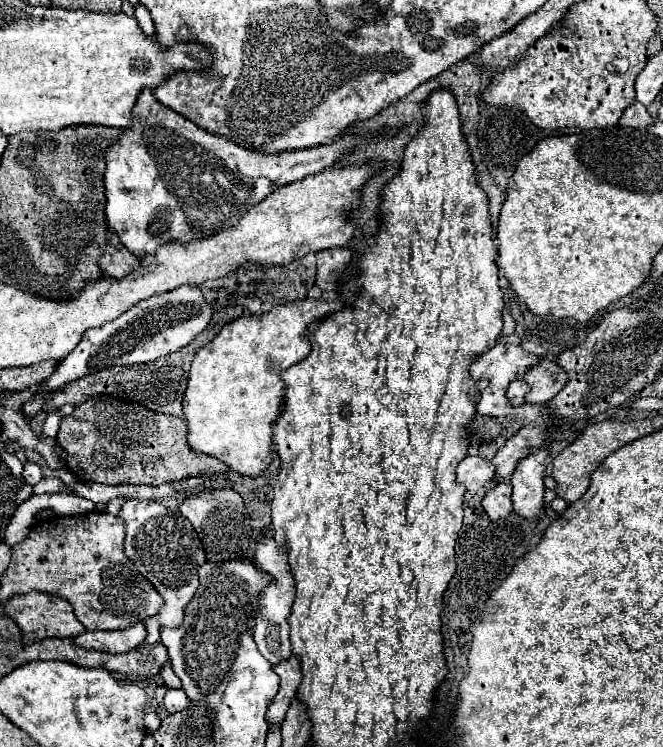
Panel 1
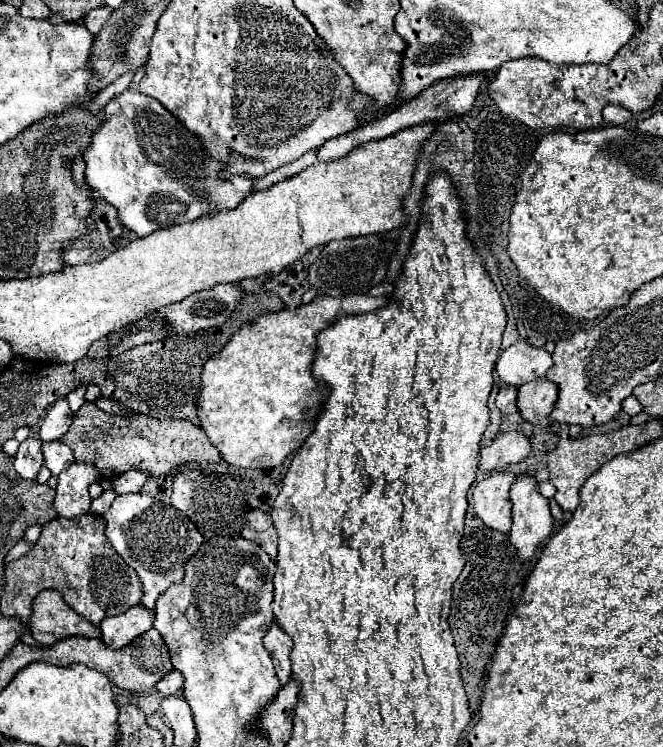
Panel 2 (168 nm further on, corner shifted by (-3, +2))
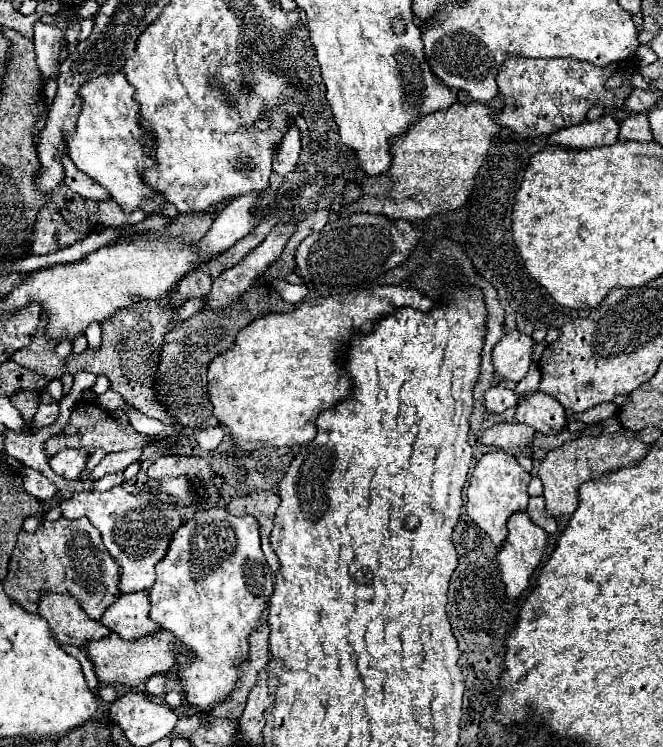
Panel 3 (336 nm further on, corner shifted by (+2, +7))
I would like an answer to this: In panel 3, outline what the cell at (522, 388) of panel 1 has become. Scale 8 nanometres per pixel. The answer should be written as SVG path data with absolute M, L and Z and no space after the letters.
M496 384L492 386L486 394L484 394L484 406L490 410L490 412L504 412L508 408L514 408L518 402L518 396L514 390L506 388L504 384Z

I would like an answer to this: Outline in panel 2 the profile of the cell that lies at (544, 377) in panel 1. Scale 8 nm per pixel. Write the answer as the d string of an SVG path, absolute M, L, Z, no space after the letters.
M545 377L521 385L517 397L517 407L521 417L533 427L549 427L553 423L549 413L555 409L557 393L559 393L557 385L547 381Z

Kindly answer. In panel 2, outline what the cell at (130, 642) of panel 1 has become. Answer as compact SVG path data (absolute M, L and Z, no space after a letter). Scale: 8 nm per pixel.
M135 605L133 609L127 609L121 615L107 617L101 621L101 633L103 643L111 649L121 649L129 645L135 637L149 631L153 627L153 611L145 609L143 605Z

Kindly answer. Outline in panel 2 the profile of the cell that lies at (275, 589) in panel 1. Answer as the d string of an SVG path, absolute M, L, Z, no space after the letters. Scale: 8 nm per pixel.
M273 623L271 629L267 631L263 643L273 653L273 663L275 663L275 671L277 671L277 679L279 679L281 687L287 685L291 679L291 659L289 659L291 637L285 635L277 623Z

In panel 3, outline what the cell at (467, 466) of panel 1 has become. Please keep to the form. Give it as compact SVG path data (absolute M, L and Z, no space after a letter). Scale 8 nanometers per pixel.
M500 422L482 434L482 442L486 446L494 446L504 452L516 454L520 448L526 448L532 442L534 434L536 434L536 430L532 426L524 426L518 422L516 424Z

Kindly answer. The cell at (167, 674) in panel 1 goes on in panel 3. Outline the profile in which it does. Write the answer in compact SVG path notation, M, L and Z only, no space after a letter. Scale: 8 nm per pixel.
M154 674L148 682L146 682L146 692L160 696L166 690L166 674Z

